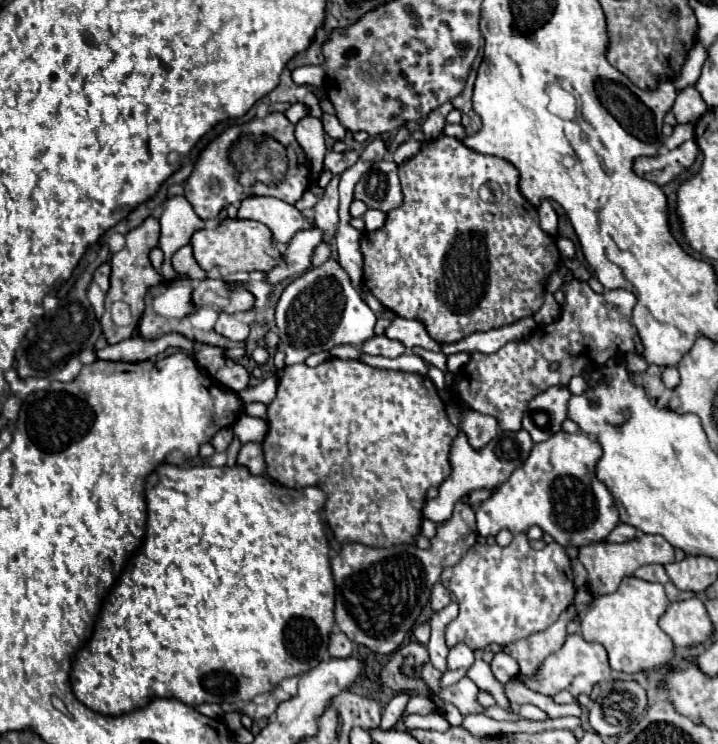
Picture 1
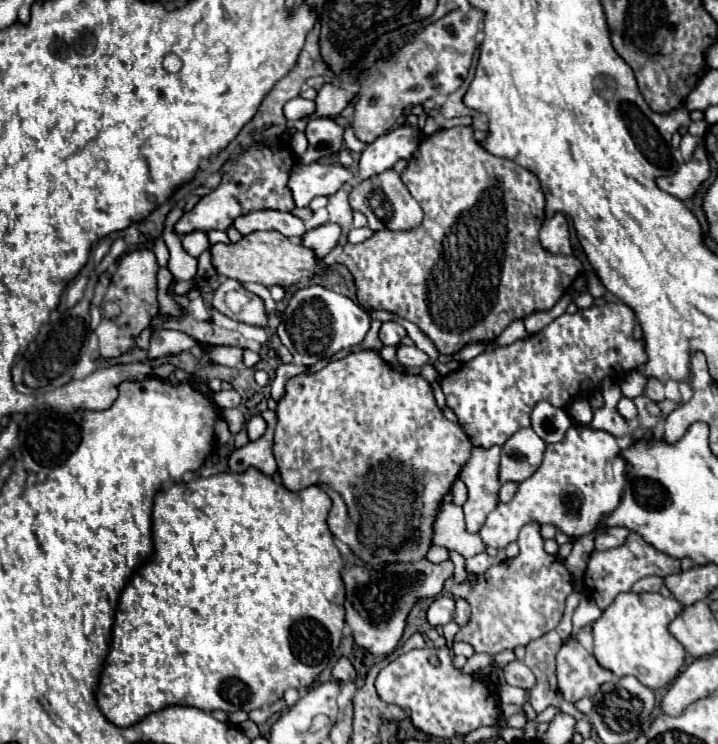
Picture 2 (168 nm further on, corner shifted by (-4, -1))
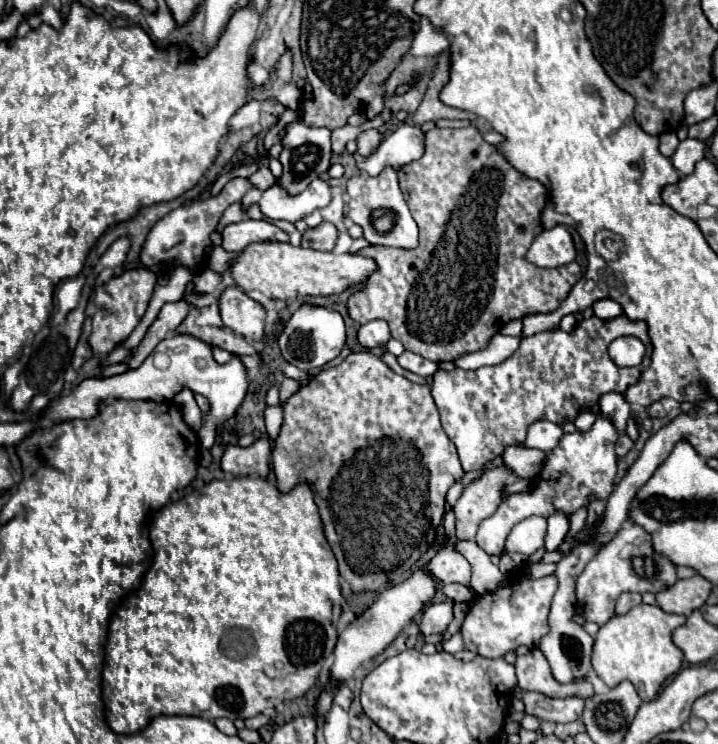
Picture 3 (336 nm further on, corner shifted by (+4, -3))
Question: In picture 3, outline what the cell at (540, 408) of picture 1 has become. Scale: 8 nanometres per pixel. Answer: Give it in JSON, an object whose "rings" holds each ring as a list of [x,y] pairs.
{"rings":[[[538,420],[528,428],[528,438],[526,438],[524,446],[550,452],[552,448],[556,448],[562,434],[564,432],[562,432],[562,428],[558,424],[552,424],[548,420]]]}

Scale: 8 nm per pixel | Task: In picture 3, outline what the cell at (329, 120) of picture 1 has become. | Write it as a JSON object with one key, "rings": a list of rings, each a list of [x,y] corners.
{"rings":[[[294,122],[294,124],[286,124],[284,132],[286,134],[280,140],[282,142],[282,154],[280,154],[282,176],[278,178],[278,184],[290,196],[296,196],[304,188],[308,188],[308,184],[314,178],[318,178],[322,172],[326,172],[330,168],[330,158],[332,158],[330,130],[326,130],[326,128],[308,128],[302,122]]]}

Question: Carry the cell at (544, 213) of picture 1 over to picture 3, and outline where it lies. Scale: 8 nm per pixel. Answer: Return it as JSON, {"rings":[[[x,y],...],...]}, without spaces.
{"rings":[[[564,226],[552,230],[542,230],[540,236],[532,242],[526,260],[540,268],[558,268],[576,258],[576,248],[570,232]]]}

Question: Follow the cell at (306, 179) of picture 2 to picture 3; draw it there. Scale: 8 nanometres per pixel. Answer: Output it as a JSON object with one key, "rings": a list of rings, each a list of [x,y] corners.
{"rings":[[[316,178],[302,194],[290,196],[284,188],[274,184],[262,194],[260,210],[270,220],[286,220],[286,222],[298,222],[310,216],[314,210],[324,208],[330,204],[332,188]]]}

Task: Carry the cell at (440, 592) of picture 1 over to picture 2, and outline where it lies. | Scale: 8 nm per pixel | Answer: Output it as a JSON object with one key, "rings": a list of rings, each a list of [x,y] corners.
{"rings":[[[438,596],[428,608],[428,622],[432,628],[438,628],[450,620],[454,620],[454,598]]]}

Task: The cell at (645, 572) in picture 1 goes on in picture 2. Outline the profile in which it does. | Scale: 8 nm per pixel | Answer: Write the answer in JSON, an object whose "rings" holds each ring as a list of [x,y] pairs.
{"rings":[[[646,576],[632,586],[632,592],[658,592],[664,580],[660,576]]]}

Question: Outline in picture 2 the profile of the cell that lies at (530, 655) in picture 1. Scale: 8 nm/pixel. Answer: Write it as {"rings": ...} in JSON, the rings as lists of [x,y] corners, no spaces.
{"rings":[[[574,590],[568,600],[566,600],[566,610],[564,610],[564,618],[560,620],[560,624],[544,634],[542,638],[532,640],[526,646],[526,656],[524,656],[524,664],[534,672],[536,676],[536,686],[530,692],[530,704],[534,706],[534,710],[540,714],[546,706],[550,706],[556,698],[556,652],[560,650],[560,646],[570,638],[572,634],[572,614],[578,606],[582,598],[580,590]]]}

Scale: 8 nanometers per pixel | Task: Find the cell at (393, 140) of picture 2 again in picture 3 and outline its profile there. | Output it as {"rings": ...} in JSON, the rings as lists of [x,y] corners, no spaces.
{"rings":[[[400,124],[392,134],[388,134],[374,154],[368,158],[356,156],[358,168],[368,176],[378,176],[384,168],[402,168],[418,160],[424,154],[424,132],[414,124]]]}

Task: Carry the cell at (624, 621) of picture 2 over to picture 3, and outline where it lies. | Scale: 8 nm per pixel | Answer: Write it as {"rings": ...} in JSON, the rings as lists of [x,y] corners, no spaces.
{"rings":[[[640,604],[624,616],[612,616],[596,634],[592,652],[592,666],[596,674],[610,688],[622,680],[630,680],[644,702],[654,700],[660,692],[660,686],[682,666],[684,652],[672,642],[672,632],[684,622],[686,616],[666,614],[658,606],[648,604]]]}

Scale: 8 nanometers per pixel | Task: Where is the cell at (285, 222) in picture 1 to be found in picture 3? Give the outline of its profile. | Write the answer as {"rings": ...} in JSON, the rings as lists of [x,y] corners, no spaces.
{"rings":[[[244,218],[238,224],[230,224],[222,232],[222,248],[226,252],[244,252],[248,244],[254,242],[288,242],[288,234],[276,228],[268,220]]]}

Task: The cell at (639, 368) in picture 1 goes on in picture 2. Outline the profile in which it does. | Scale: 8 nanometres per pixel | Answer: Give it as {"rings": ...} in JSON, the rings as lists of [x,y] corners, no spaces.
{"rings":[[[648,378],[648,384],[646,384],[646,396],[652,398],[652,400],[664,400],[664,386],[658,378]]]}

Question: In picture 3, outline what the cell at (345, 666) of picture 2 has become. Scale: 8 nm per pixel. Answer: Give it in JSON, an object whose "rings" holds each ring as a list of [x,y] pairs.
{"rings":[[[340,686],[338,690],[336,690],[336,694],[334,694],[334,704],[338,704],[340,708],[344,708],[344,710],[348,710],[350,708],[350,704],[352,704],[352,690],[348,688],[348,686]]]}

